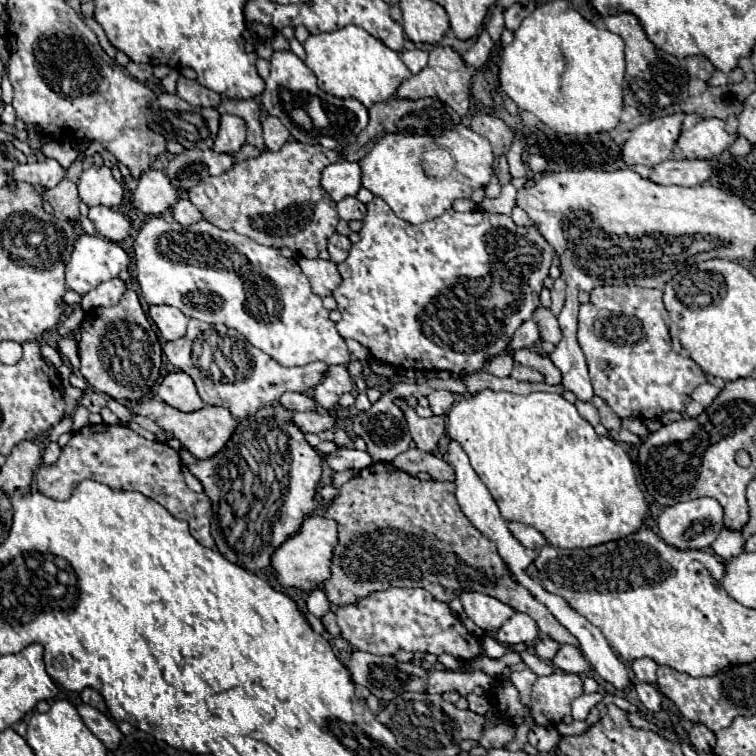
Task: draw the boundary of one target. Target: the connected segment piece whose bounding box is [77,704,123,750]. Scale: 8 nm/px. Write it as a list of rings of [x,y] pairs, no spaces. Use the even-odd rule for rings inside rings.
[[[79,704],[77,706],[79,716],[83,718],[83,722],[87,724],[87,728],[107,746],[107,748],[115,748],[121,742],[121,732],[117,728],[117,724],[113,720],[109,720],[105,714],[101,714],[99,710],[95,710],[89,704]]]

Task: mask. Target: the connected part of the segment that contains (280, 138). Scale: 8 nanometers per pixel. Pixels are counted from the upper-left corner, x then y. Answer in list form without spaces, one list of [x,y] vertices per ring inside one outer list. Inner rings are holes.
[[[267,116],[263,120],[263,138],[265,138],[265,146],[269,150],[279,150],[291,136],[289,130],[281,124],[281,120],[277,120],[277,116]]]

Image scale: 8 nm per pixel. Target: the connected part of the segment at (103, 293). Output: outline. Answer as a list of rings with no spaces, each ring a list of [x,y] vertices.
[[[113,278],[113,280],[99,284],[91,292],[87,292],[83,296],[81,308],[91,310],[91,308],[99,308],[99,306],[113,306],[121,300],[123,294],[125,294],[125,282],[121,278]]]

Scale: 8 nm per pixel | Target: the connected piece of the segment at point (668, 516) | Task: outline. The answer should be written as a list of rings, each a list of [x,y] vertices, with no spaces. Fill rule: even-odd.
[[[695,498],[695,500],[687,500],[687,502],[679,502],[673,504],[669,508],[663,510],[663,514],[657,518],[657,526],[661,532],[661,538],[679,548],[679,550],[689,550],[689,548],[709,548],[713,544],[713,540],[719,536],[723,526],[723,508],[717,500],[713,498]],[[695,524],[701,524],[703,530],[695,532]]]

